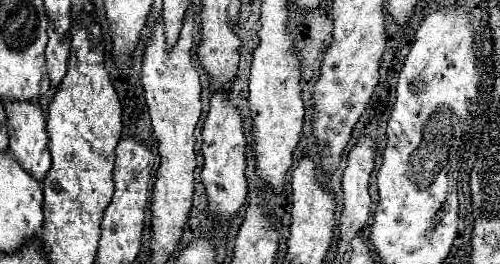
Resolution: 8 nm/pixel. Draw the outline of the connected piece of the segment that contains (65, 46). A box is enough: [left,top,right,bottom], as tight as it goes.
[45,26,69,88]

